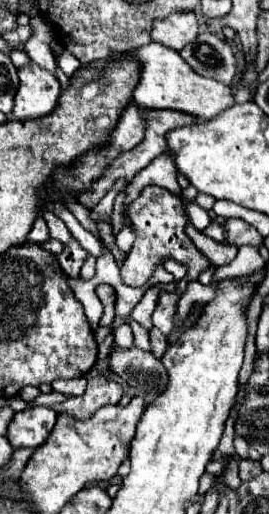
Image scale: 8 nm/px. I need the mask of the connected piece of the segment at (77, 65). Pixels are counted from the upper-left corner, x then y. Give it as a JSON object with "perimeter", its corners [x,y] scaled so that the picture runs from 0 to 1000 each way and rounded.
{"perimeter":[[[234,97],[227,105],[204,105],[212,109],[212,117],[219,117],[219,128],[227,128],[227,136],[264,152],[286,136],[301,136],[309,132],[309,125],[286,117],[286,113],[271,113],[249,97]]]}

